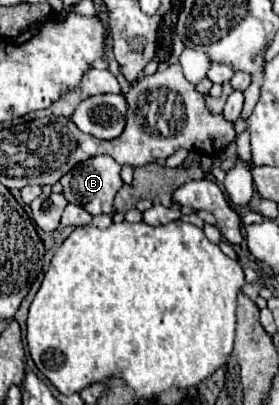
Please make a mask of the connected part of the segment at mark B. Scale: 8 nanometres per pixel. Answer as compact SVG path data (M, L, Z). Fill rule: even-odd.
M96 155L82 161L60 179L68 203L84 207L90 215L112 213L112 201L124 185L120 165L108 155Z

